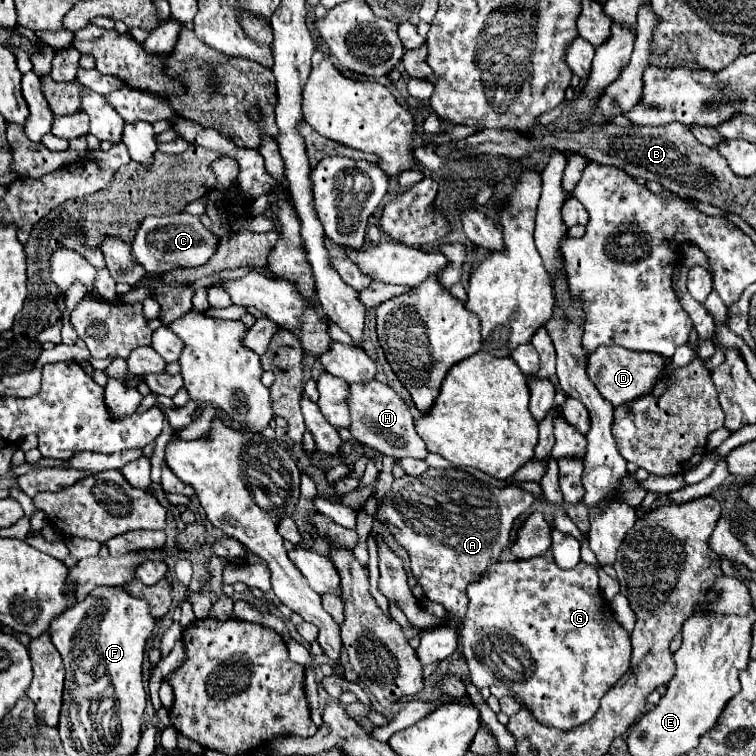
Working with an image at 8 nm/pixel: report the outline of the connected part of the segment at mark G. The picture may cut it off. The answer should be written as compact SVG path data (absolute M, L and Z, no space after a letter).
M547 550L535 560L497 562L483 574L483 580L467 588L469 608L459 630L463 654L471 682L477 688L503 684L517 692L531 708L533 716L559 730L571 730L593 718L605 692L629 670L631 640L613 618L599 592L597 568L579 562L571 570L561 570Z

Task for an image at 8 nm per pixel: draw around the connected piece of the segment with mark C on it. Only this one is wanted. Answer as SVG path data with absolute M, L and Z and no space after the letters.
M179 212L173 216L149 216L143 220L135 240L131 242L135 260L143 264L143 268L151 274L161 274L161 272L171 272L175 268L193 268L205 264L217 250L219 238L215 238L199 218Z

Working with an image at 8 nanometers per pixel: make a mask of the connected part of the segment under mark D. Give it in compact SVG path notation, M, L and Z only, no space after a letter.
M603 346L587 356L587 374L591 382L597 386L597 390L601 392L601 396L609 400L613 406L619 406L625 404L627 400L635 400L641 394L649 392L653 384L659 380L659 376L663 374L665 362L667 360L655 356L653 352L649 354L649 352L635 352L619 346Z

